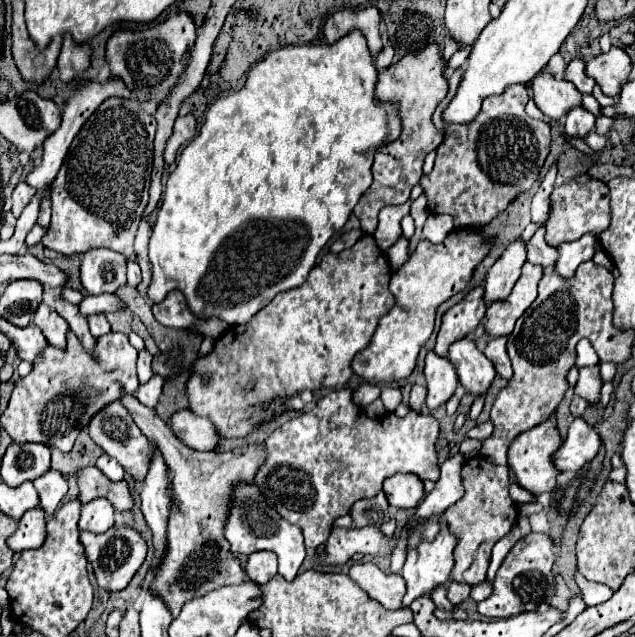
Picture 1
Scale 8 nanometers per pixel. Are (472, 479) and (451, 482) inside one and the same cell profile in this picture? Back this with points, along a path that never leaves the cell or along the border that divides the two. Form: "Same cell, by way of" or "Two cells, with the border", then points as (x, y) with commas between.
Two cells, with the border (442, 516), (450, 506), (453, 506), (464, 497), (465, 490), (462, 484), (461, 471), (465, 461)

